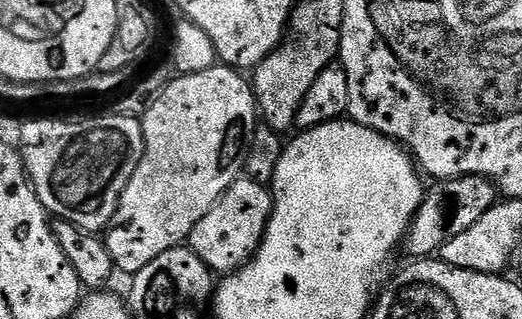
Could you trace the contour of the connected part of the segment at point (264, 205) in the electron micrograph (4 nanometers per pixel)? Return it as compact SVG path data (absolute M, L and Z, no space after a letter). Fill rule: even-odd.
M242 177L232 183L219 197L219 201L191 229L187 246L209 266L214 273L238 271L256 253L261 239L265 236L265 226L273 211L273 192L264 183Z

